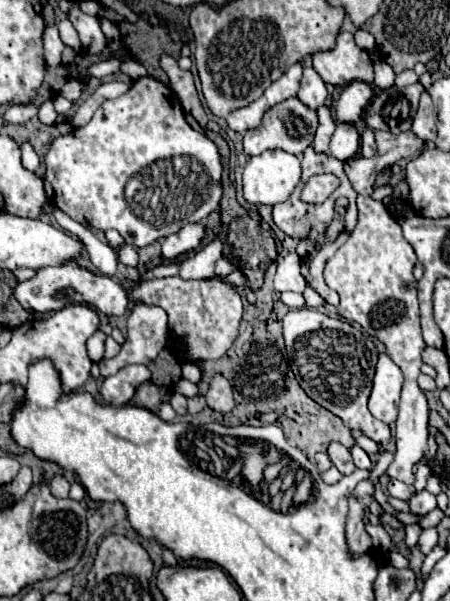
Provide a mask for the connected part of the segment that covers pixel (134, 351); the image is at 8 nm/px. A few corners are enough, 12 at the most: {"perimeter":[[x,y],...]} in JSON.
{"perimeter":[[138,304],[118,356],[100,362],[112,376],[150,364],[166,346],[168,316]]}

